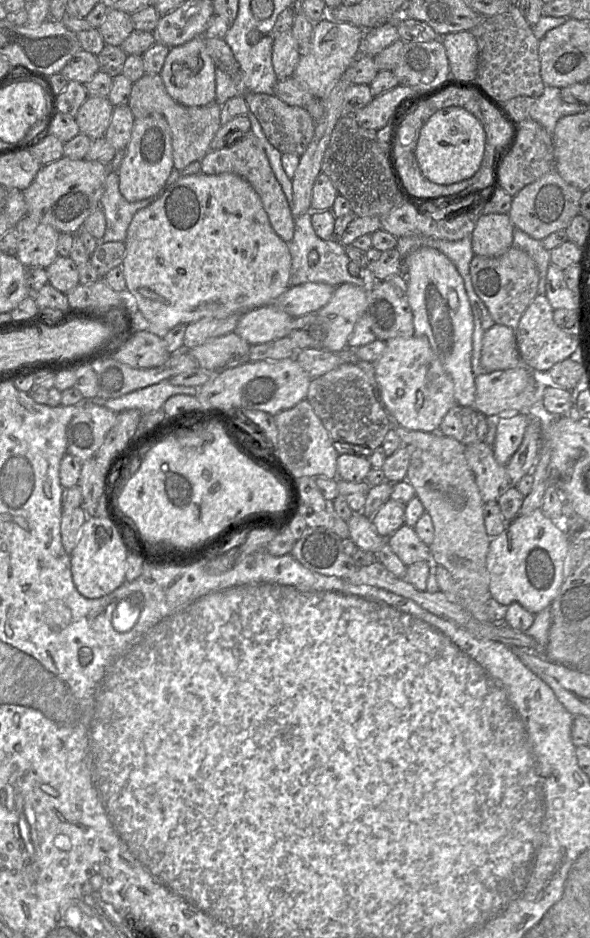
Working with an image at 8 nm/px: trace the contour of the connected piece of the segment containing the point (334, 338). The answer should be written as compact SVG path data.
M351 283L335 288L330 301L316 314L325 329L323 349L339 352L348 347L348 339L357 321L367 312L368 289Z

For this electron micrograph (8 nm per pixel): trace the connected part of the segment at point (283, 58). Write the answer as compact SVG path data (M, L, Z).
M291 28L274 38L271 60L278 81L293 75L299 57L299 46Z

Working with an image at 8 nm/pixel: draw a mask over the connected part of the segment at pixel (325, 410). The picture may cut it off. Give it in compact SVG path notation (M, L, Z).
M343 363L312 379L306 400L322 421L339 455L355 454L369 457L383 444L386 434L395 425L378 398L376 385L371 384L371 376L355 363Z

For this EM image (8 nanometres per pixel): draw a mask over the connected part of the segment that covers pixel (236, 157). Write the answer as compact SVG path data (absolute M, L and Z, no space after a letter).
M248 133L228 147L209 150L201 160L201 172L206 175L233 173L247 180L259 195L274 231L286 243L292 240L295 218L281 185L272 171L266 152L255 135Z

